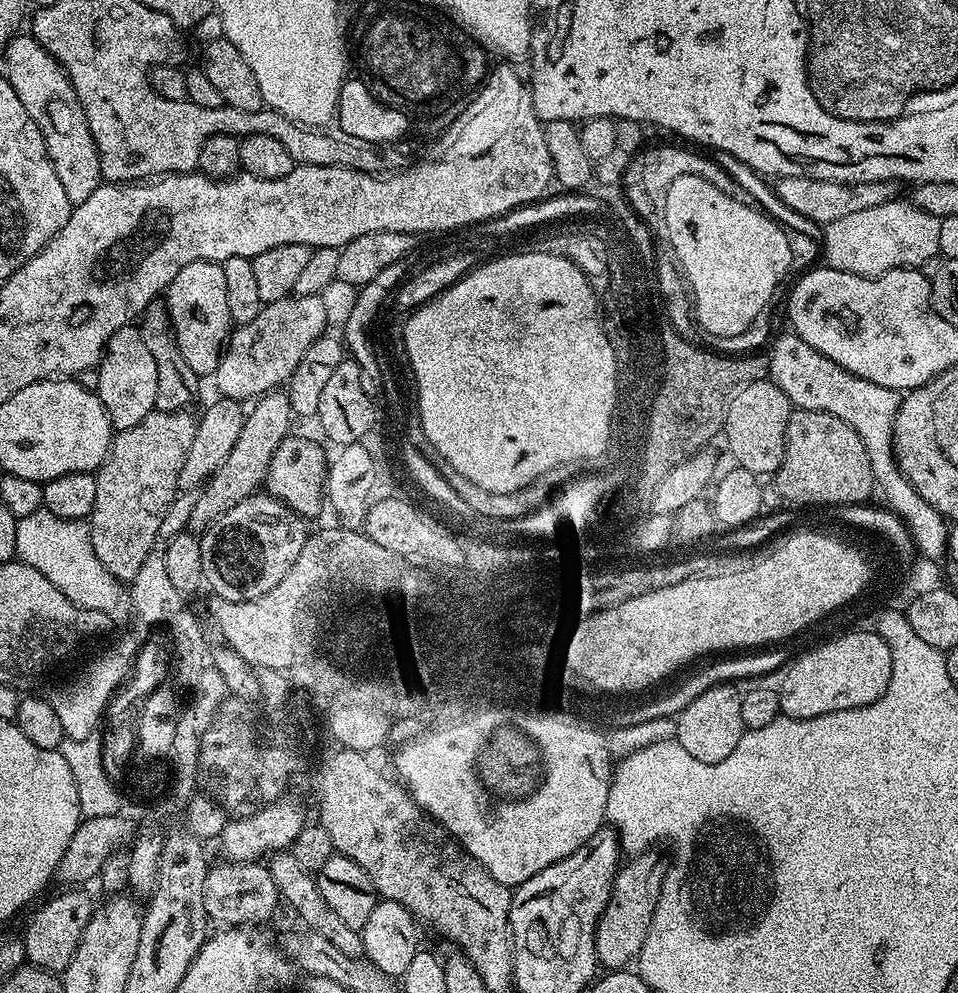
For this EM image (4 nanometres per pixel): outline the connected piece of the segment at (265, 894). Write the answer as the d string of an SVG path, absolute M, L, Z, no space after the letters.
M260 862L213 863L202 886L202 902L206 902L209 921L220 926L260 926L276 912L281 903L280 891L274 886L267 867Z

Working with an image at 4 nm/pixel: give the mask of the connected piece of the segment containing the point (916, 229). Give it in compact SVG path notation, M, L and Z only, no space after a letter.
M897 198L882 206L874 206L870 210L858 210L858 214L850 214L846 218L838 218L838 222L827 225L823 229L822 256L827 267L849 272L855 276L881 276L895 268L920 268L927 260L936 258L940 251L938 234L941 217L931 216L921 208L913 206L907 199Z

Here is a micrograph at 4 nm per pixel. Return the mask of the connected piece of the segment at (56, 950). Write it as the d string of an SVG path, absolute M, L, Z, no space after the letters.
M60 890L57 896L52 896L32 917L28 920L28 929L22 932L27 963L34 968L44 968L47 972L63 974L70 966L70 958L74 958L74 950L78 950L78 942L86 930L86 922L90 922L94 911L94 903L90 897L84 893L84 890Z

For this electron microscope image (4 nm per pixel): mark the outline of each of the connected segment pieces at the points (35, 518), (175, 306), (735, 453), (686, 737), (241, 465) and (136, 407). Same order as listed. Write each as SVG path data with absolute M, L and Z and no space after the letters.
M45 507L34 514L26 514L26 518L16 521L16 556L19 563L34 566L38 574L46 574L46 578L50 578L50 582L54 582L54 586L58 586L58 590L62 590L62 594L66 594L66 598L70 598L70 602L74 602L76 608L102 610L112 614L120 604L120 596L122 600L121 581L99 561L91 546L89 525L83 520L58 518L58 514L50 514Z
M199 260L182 266L182 270L178 270L178 274L168 283L167 296L168 317L176 335L178 350L182 350L182 358L186 358L196 376L211 377L234 328L230 306L226 303L226 278L222 275L222 263Z
M770 378L750 382L750 386L738 390L735 398L728 403L722 429L722 440L728 443L728 452L736 459L733 460L735 467L750 470L755 476L761 478L771 477L776 473L784 457L784 435L788 419L792 416L793 411L794 406L790 398L786 398L786 394L782 394L782 390L778 390L778 386Z
M732 684L711 686L711 688L695 698L676 718L675 739L677 743L680 744L692 758L697 758L698 761L705 762L706 765L722 762L722 760L738 746L738 742L741 741L746 731L744 723L742 722L742 694L740 690L737 691L734 687L736 686Z
M284 390L264 393L247 409L242 434L238 434L234 450L226 454L226 462L222 462L222 466L218 466L218 470L214 470L210 479L196 492L194 510L190 510L187 531L202 534L207 528L214 526L214 522L218 522L222 514L234 510L238 502L257 495L258 489L268 476L270 458L274 458L274 450L278 450L280 443L290 435L291 428L288 427L292 423L294 417L290 398Z
M139 327L119 328L109 338L108 345L104 347L104 355L100 357L96 374L94 391L100 397L113 429L138 426L156 408L158 369L154 366L150 350L146 350L146 342L142 342Z

